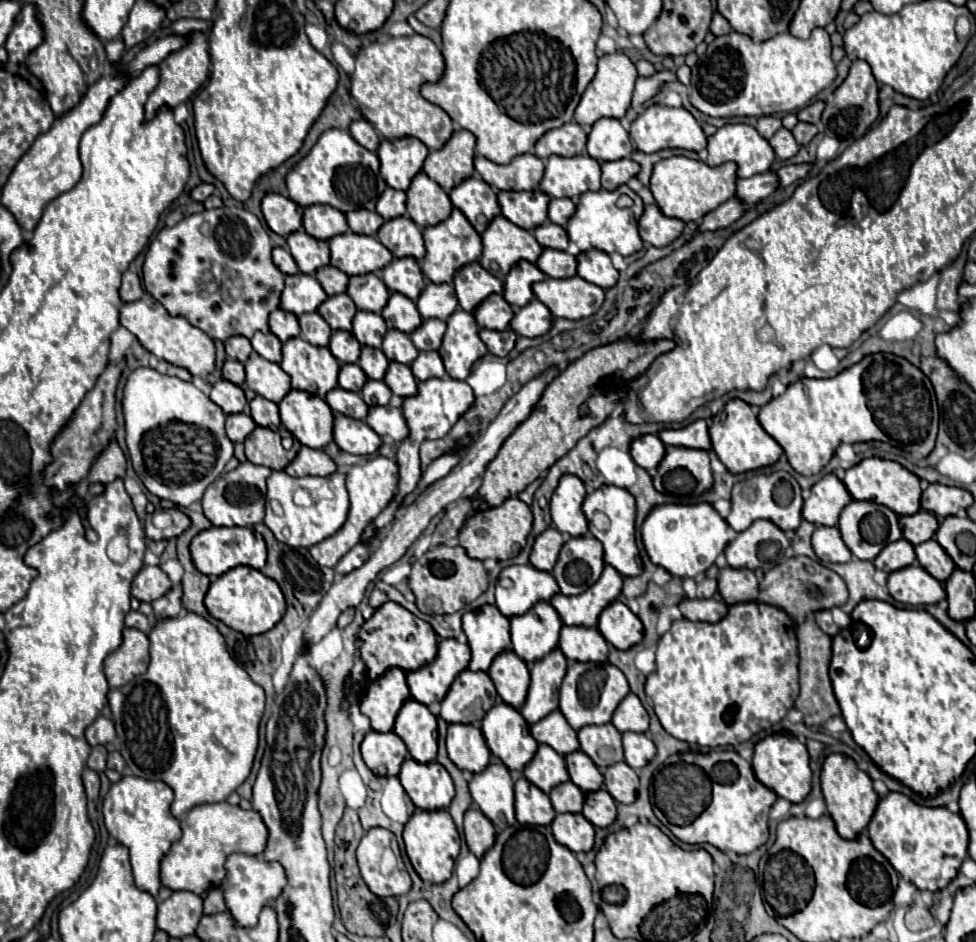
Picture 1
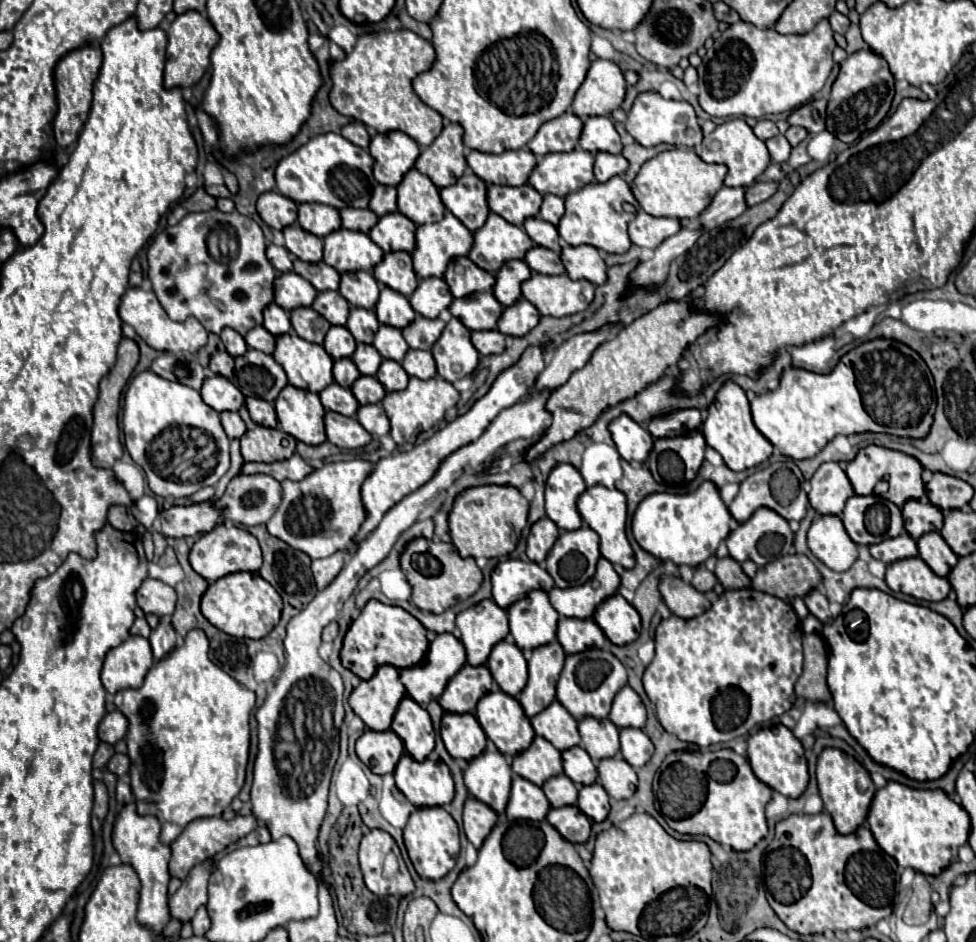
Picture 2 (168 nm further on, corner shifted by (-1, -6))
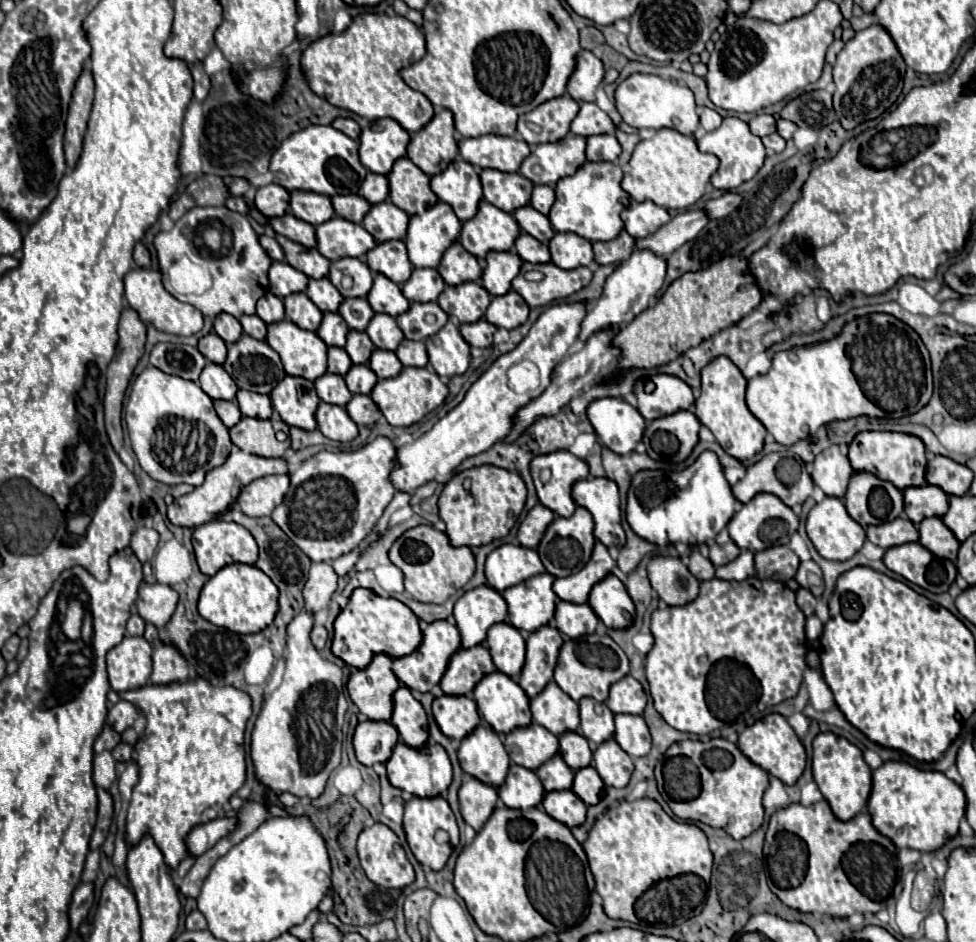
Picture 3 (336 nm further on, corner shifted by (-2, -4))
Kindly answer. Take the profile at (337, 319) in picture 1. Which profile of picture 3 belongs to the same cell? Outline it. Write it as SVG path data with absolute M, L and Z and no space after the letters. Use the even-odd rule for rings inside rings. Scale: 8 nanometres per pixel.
M312 279L308 283L308 291L306 295L312 299L312 303L320 309L320 311L330 311L330 313L338 313L338 307L342 305L344 297L338 293L336 287L332 287L332 283L328 279Z

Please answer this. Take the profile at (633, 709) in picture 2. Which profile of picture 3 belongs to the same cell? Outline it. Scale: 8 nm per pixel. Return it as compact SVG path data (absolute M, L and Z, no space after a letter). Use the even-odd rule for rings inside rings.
M626 675L624 679L616 681L610 687L610 697L608 697L606 705L614 715L618 715L618 713L642 715L644 707L646 707L646 693L632 675Z

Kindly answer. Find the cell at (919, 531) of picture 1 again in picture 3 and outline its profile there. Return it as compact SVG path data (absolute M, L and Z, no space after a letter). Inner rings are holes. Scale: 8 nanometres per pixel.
M932 485L908 487L904 491L904 511L914 525L926 517L942 517L948 511L948 495Z

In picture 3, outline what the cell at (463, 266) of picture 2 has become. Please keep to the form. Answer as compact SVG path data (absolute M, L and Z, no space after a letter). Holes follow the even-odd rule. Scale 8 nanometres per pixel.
M458 241L452 243L452 247L448 247L438 265L438 271L448 285L480 281L482 277L482 267L478 265L478 259L468 251L464 251L464 247L460 247Z

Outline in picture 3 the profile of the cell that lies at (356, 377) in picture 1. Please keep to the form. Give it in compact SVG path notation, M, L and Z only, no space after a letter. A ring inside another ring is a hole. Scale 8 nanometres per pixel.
M330 347L328 349L328 373L336 373L336 375L346 375L352 367L352 361L348 359L348 353L340 347Z

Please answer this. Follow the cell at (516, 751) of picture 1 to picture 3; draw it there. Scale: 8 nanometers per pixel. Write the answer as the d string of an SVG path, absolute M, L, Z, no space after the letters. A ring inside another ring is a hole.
M504 673L486 675L472 691L482 719L498 733L506 735L532 723L530 699Z

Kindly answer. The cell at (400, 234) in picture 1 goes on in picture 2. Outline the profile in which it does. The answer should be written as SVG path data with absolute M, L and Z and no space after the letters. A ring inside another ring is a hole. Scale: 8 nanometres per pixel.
M399 211L379 217L377 225L369 231L369 237L385 251L407 251L415 249L415 223Z

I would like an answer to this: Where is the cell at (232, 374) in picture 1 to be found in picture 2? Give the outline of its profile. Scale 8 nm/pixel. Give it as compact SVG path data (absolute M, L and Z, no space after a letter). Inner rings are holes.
M217 349L209 359L209 369L223 377L233 375L233 357L225 349Z

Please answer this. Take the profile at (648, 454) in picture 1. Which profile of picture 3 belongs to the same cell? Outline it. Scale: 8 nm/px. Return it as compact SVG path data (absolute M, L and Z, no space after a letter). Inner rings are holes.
M600 399L590 403L588 419L598 439L618 455L628 455L642 441L644 417L624 399Z

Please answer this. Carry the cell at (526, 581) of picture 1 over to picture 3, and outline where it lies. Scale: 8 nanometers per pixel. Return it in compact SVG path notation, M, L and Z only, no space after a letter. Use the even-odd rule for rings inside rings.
M502 545L494 549L486 559L488 585L500 593L540 573L546 573L546 571L534 549Z

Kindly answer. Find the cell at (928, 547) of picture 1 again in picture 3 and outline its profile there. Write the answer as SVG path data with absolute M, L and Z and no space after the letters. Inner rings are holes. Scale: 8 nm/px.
M940 517L924 519L918 525L918 533L920 533L920 545L924 545L932 555L936 555L938 559L948 559L948 561L956 559L960 543L952 535L952 531L944 527Z

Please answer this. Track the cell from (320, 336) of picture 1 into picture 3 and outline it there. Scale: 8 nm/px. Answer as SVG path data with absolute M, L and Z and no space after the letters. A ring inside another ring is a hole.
M296 293L284 297L286 307L286 319L294 321L298 327L306 331L318 331L322 323L322 311L306 297L306 293Z

